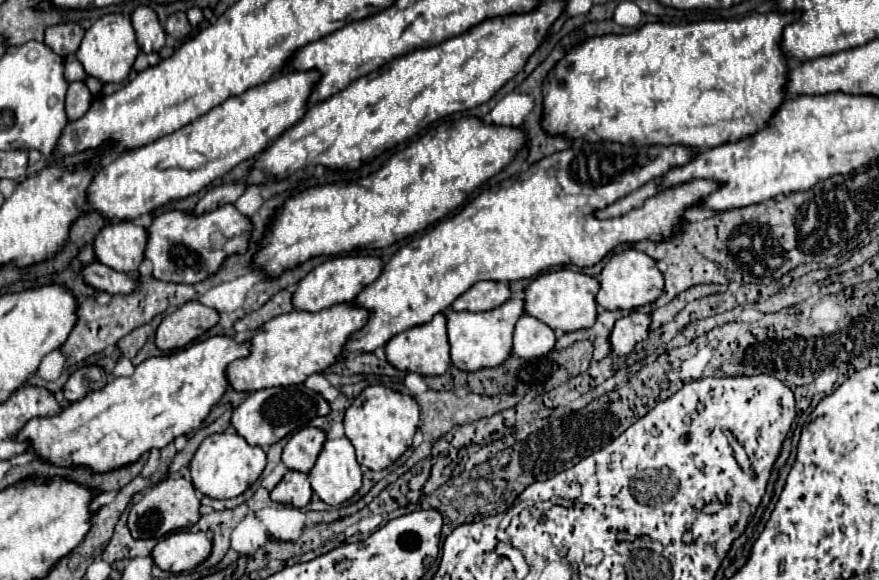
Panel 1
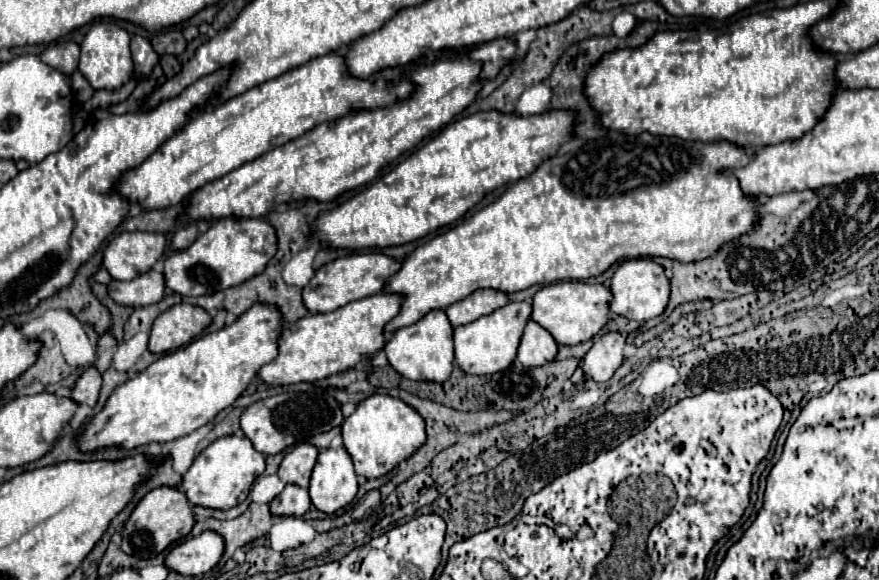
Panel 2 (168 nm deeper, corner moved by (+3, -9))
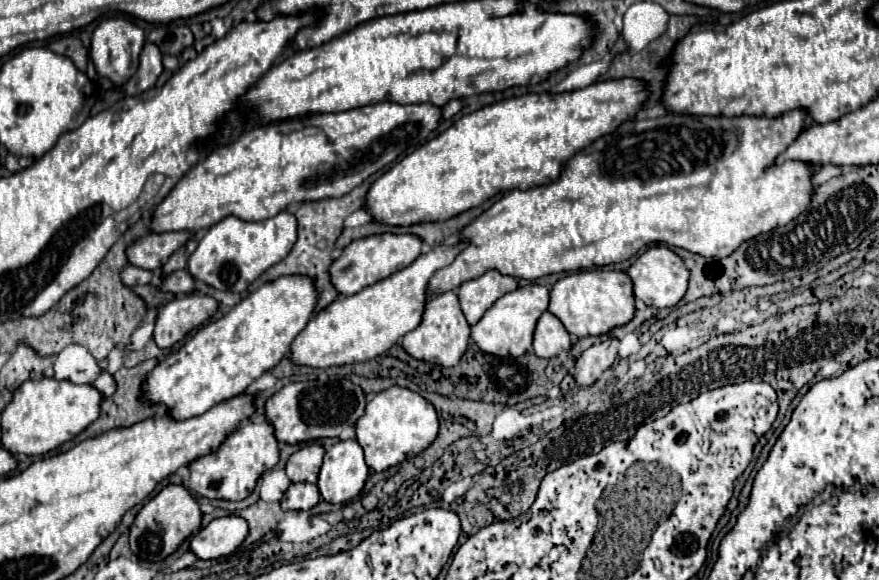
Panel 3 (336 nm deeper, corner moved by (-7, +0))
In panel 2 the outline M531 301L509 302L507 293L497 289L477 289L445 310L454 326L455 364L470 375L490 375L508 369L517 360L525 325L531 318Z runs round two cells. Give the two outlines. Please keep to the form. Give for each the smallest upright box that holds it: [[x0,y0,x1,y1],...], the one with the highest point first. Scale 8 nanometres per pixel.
[[445,289,509,327],[455,301,532,375]]

